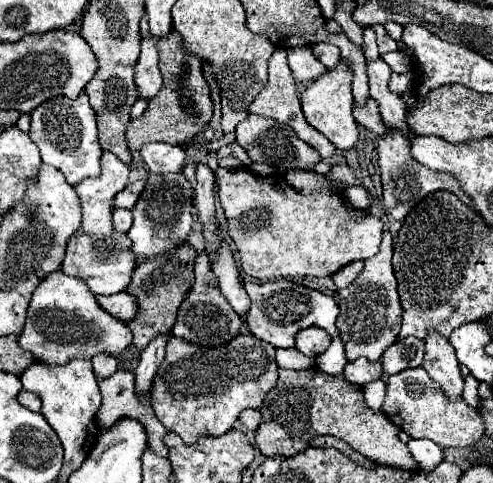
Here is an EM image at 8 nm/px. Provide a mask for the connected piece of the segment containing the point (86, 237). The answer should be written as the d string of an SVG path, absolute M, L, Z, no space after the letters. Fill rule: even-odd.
M103 153L101 169L101 177L85 179L83 183L79 183L79 187L75 187L81 199L83 221L79 231L67 243L61 271L65 275L83 279L95 295L113 295L125 291L127 283L131 283L131 271L137 265L135 255L131 255L131 241L127 239L127 235L115 235L115 229L111 227L111 199L127 185L129 169L111 153Z

